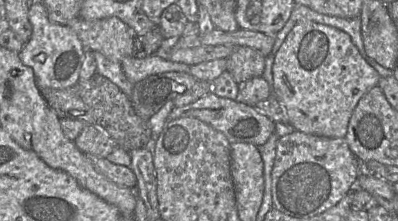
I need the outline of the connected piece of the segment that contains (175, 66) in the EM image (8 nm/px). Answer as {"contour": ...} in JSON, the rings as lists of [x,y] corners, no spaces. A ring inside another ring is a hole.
{"contour":[[[156,54],[144,58],[126,57],[121,61],[121,66],[127,79],[133,84],[154,74],[190,71],[188,64],[166,60]]]}

